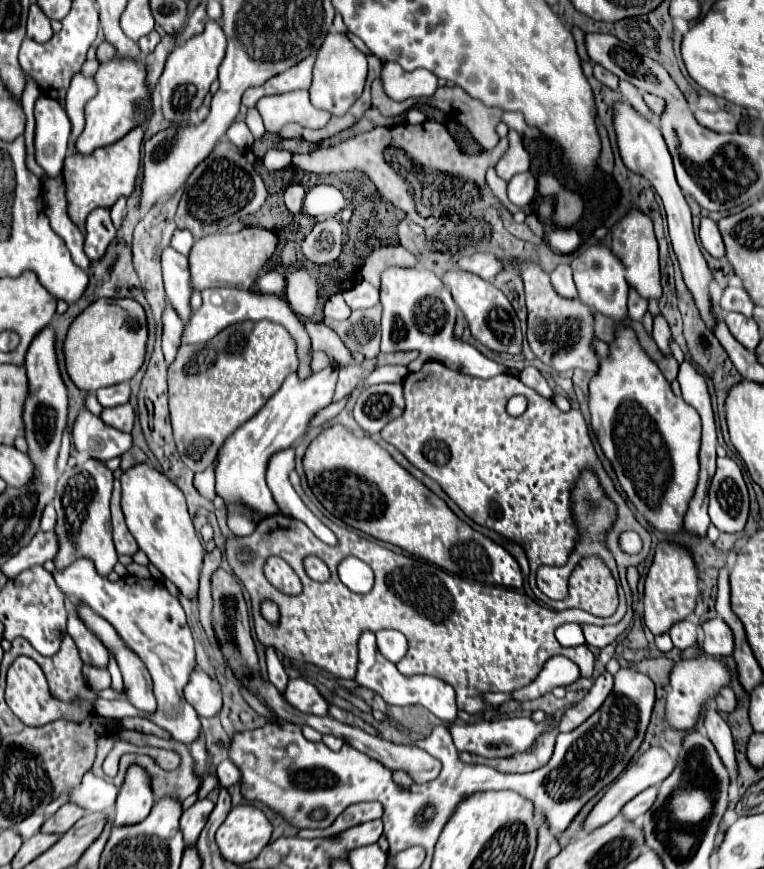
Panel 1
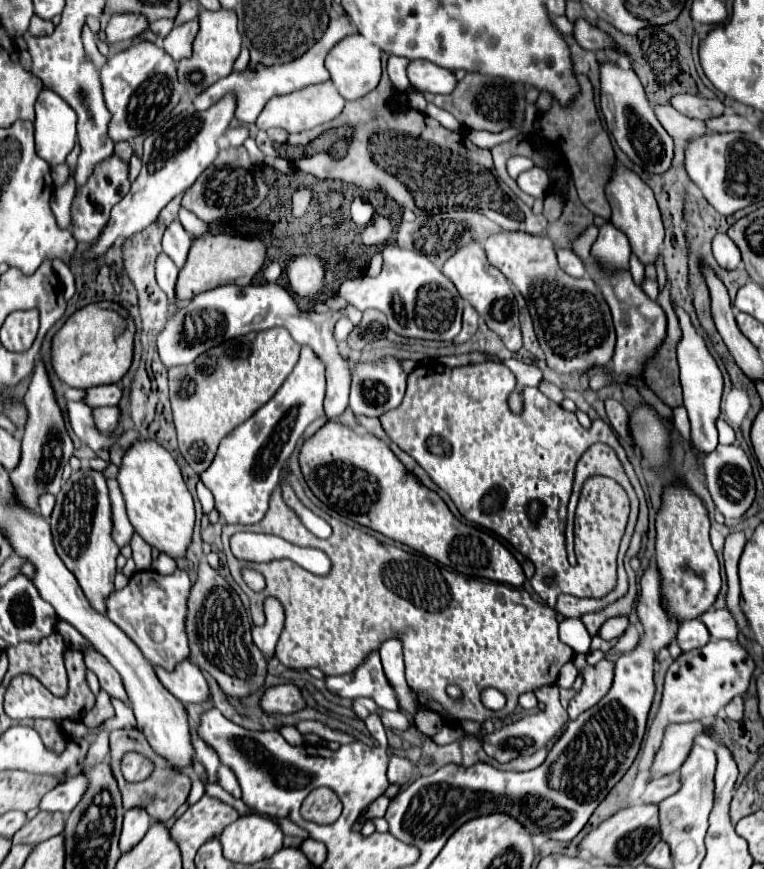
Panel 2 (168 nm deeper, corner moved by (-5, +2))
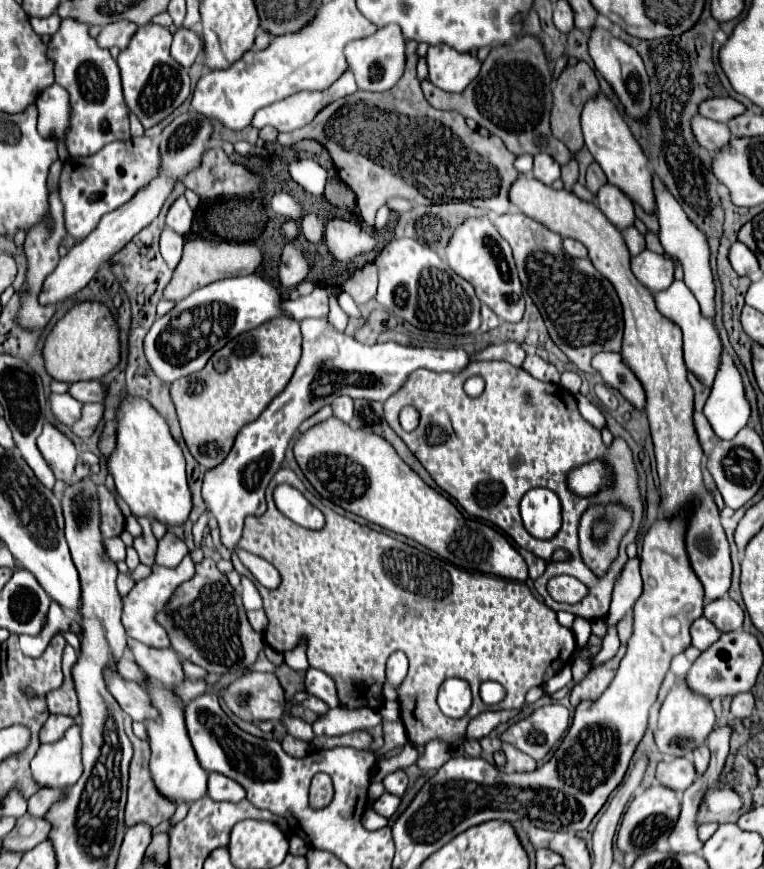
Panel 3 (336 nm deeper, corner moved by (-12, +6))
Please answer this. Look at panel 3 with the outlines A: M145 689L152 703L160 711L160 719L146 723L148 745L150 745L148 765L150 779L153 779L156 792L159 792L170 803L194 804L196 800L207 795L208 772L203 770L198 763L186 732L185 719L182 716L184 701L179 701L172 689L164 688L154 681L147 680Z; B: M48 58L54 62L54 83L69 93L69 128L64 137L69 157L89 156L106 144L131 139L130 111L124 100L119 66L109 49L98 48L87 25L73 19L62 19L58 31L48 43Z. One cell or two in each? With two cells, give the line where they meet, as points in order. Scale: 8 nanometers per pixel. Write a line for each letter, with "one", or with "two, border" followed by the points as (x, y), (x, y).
A: one
B: one

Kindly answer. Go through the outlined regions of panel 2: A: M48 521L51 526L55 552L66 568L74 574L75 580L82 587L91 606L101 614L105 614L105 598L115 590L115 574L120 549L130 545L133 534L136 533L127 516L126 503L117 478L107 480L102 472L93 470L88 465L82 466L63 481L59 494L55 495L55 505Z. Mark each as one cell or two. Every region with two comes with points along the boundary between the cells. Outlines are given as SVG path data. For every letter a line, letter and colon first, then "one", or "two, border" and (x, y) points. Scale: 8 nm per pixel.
A: two, border (107, 480), (112, 521), (111, 535), (113, 541), (120, 548)

